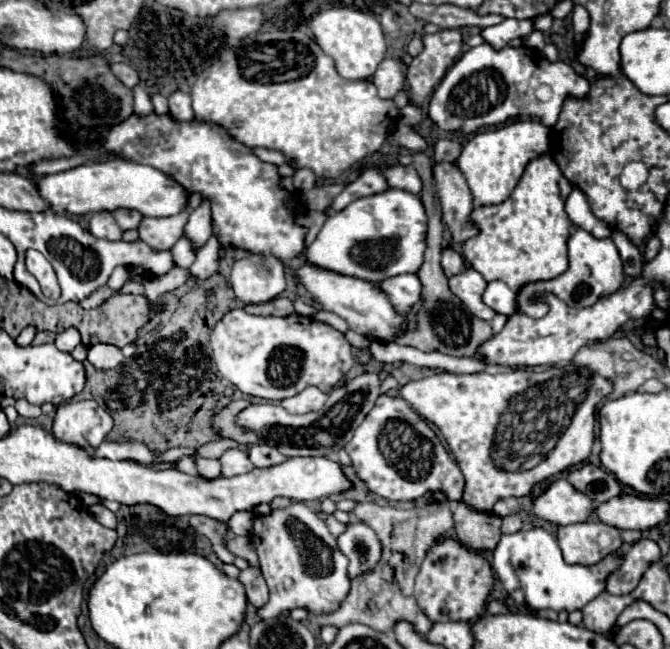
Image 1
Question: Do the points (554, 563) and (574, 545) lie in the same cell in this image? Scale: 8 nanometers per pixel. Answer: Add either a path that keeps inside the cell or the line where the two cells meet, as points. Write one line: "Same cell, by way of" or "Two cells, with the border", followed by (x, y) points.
Two cells, with the border (553, 532), (560, 545), (560, 550), (566, 564), (594, 565), (600, 562), (600, 560), (605, 559), (606, 556), (616, 552)

